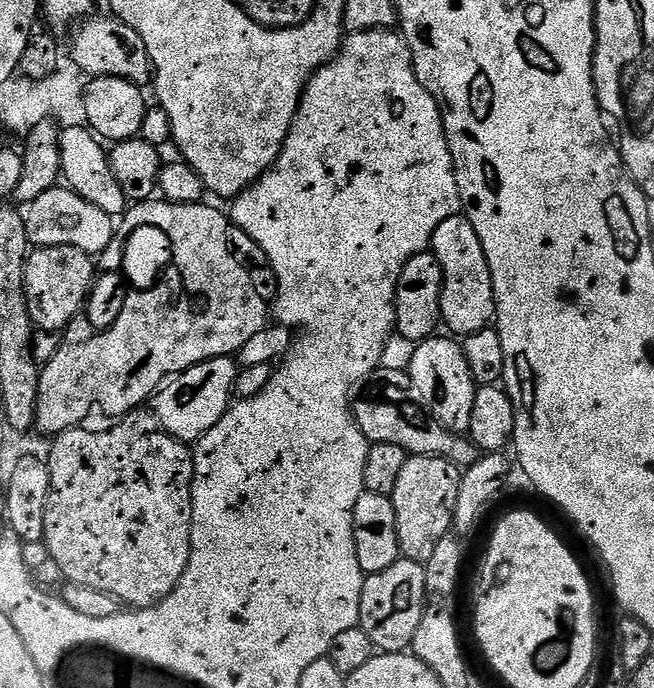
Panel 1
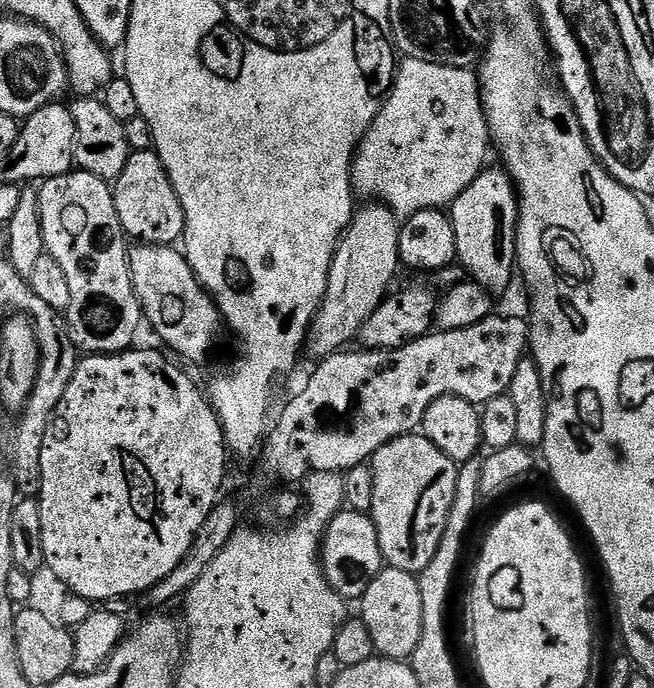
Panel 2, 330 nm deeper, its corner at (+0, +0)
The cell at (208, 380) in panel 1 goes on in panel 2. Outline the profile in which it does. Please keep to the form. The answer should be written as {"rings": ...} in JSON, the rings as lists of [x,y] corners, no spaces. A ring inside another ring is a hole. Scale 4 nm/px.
{"rings":[[[368,202],[363,205],[365,208],[355,213],[352,223],[344,230],[340,243],[336,245],[336,253],[330,266],[328,275],[328,285],[324,301],[320,304],[320,309],[315,318],[312,319],[312,326],[308,329],[308,339],[306,341],[307,355],[323,358],[333,356],[336,352],[345,351],[347,344],[359,335],[361,326],[372,316],[375,310],[387,297],[392,279],[396,276],[396,271],[401,271],[400,262],[400,224],[396,215],[384,207],[379,202]]]}

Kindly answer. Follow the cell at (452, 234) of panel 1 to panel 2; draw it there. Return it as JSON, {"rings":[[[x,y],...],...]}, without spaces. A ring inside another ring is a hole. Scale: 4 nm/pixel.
{"rings":[[[485,167],[462,194],[450,205],[454,226],[456,260],[465,268],[471,283],[493,294],[504,292],[512,280],[516,262],[516,214],[518,197],[516,185],[507,172],[499,167]]]}

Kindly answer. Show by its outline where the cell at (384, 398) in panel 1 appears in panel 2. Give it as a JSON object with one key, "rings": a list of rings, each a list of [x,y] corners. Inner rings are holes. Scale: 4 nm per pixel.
{"rings":[[[133,243],[128,250],[130,262],[130,278],[134,282],[134,294],[140,303],[143,319],[156,331],[156,336],[165,344],[169,353],[177,352],[180,356],[208,356],[215,350],[216,335],[222,332],[222,317],[218,306],[200,284],[200,279],[188,265],[183,251],[171,244]]]}

